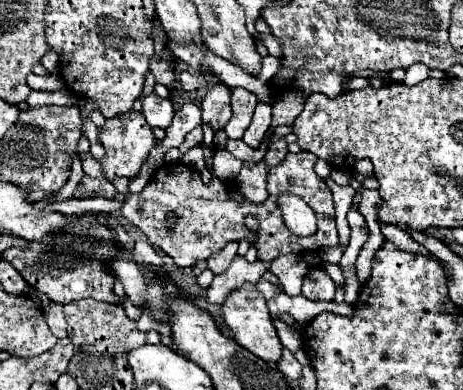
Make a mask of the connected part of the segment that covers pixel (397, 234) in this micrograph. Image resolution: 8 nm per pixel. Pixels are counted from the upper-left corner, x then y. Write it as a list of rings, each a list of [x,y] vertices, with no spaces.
[[[385,224],[385,226],[381,226],[381,232],[383,232],[383,236],[385,236],[385,240],[391,240],[399,250],[407,250],[407,252],[415,252],[415,254],[423,254],[423,256],[429,256],[429,258],[433,258],[433,260],[437,260],[443,268],[445,268],[445,272],[447,272],[447,266],[439,260],[439,258],[435,258],[423,244],[419,244],[419,242],[415,242],[405,230],[401,230],[401,228],[397,228],[397,226],[391,226],[391,224]]]

